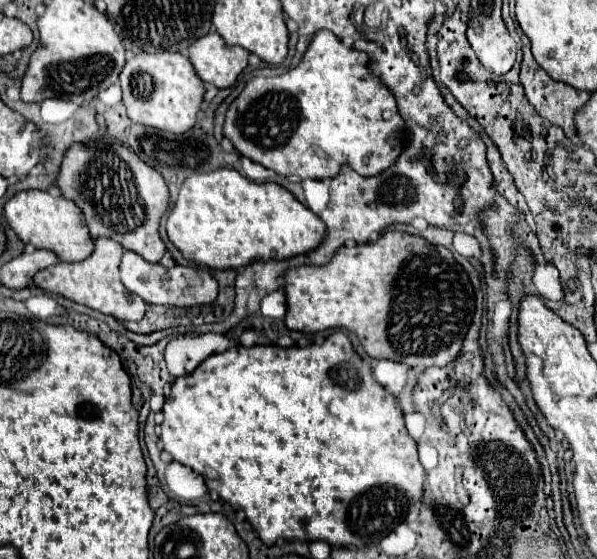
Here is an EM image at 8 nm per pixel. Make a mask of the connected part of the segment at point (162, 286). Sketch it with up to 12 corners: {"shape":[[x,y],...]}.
{"shape":[[121,257],[121,283],[145,303],[207,305],[217,281],[199,267]]}

